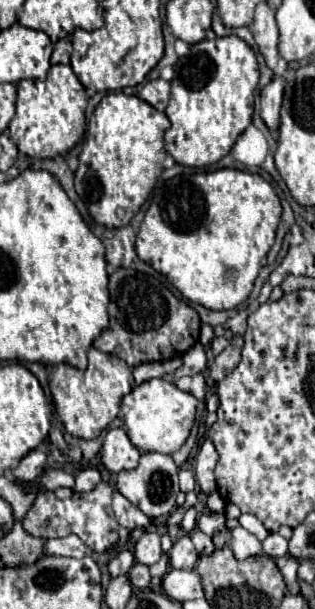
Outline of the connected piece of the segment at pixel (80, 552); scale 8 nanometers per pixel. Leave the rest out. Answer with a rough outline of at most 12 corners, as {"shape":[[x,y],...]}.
{"shape":[[78,536],[54,538],[46,542],[52,556],[92,556]]}

